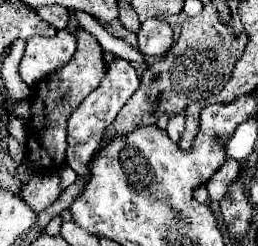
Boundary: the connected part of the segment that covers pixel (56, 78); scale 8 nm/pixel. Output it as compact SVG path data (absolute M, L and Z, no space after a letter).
M78 31L78 49L68 65L50 73L40 83L34 85L34 105L32 105L32 121L28 125L28 161L20 163L18 175L20 181L28 177L28 171L40 169L58 169L64 163L66 155L66 123L68 115L84 101L88 93L92 93L100 79L106 75L106 63L102 59L102 47L94 35L88 31Z

